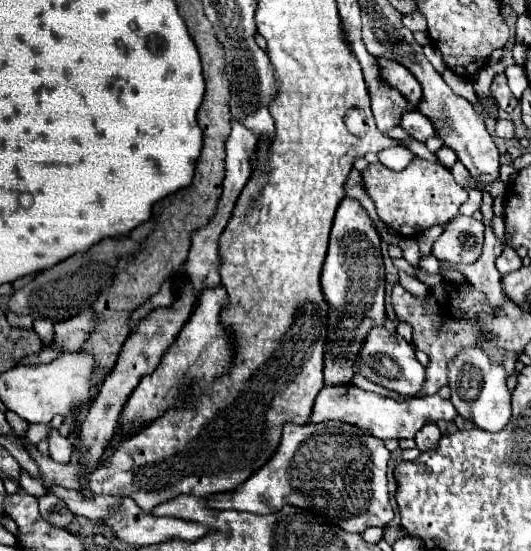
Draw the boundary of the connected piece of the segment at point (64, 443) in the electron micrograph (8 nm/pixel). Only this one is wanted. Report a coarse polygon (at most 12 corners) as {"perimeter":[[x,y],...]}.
{"perimeter":[[50,432],[50,458],[68,464],[72,458],[72,442]]}

